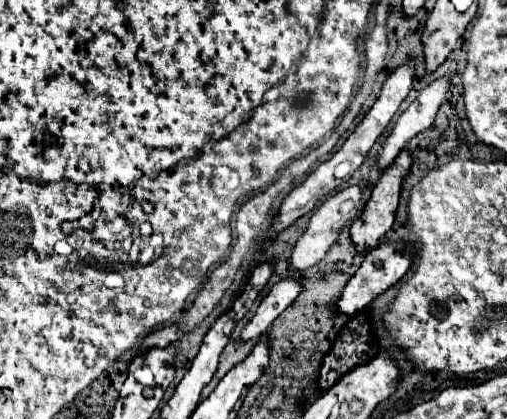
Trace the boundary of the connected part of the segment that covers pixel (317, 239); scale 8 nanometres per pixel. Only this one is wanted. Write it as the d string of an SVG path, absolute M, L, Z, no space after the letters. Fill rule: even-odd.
M347 186L345 190L333 194L331 198L327 198L311 216L307 230L301 234L301 238L297 240L293 254L289 258L289 268L291 270L307 270L311 266L315 266L317 262L321 262L321 258L327 254L327 250L331 248L331 244L337 240L341 228L355 220L359 216L359 206L361 206L361 188L359 186Z

